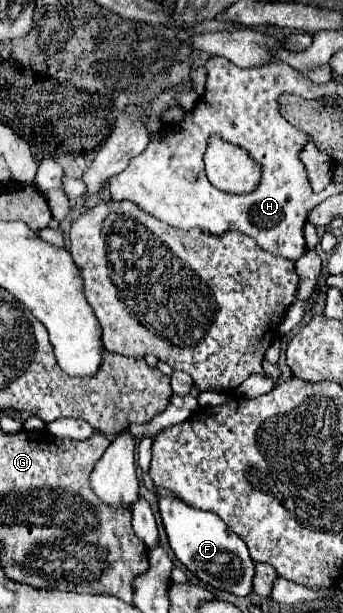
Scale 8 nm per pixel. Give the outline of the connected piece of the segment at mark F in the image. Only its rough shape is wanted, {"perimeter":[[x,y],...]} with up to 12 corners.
{"perimeter":[[159,499],[175,557],[247,597],[255,561],[219,515]]}

